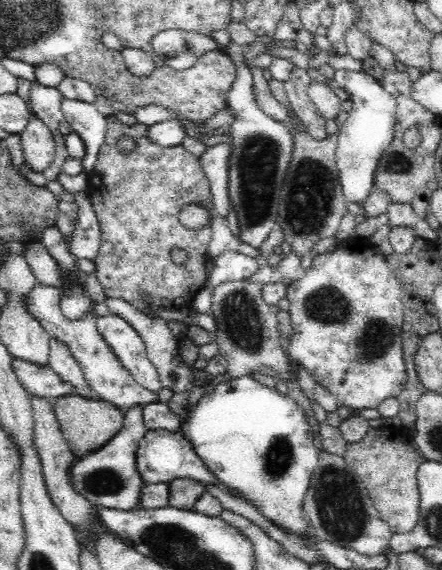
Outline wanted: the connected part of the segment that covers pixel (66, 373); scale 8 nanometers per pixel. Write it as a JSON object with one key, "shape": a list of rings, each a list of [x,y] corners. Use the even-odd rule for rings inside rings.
{"shape":[[[51,337],[49,340],[49,352],[48,366],[61,377],[63,382],[76,388],[73,393],[83,398],[93,398],[91,386],[84,378],[83,372],[77,360],[72,356],[69,347],[62,341],[57,340],[57,338]]]}

